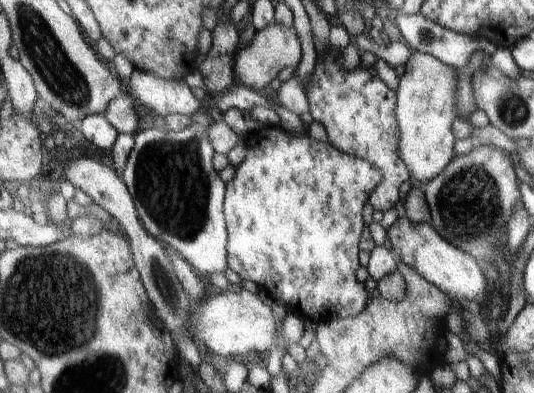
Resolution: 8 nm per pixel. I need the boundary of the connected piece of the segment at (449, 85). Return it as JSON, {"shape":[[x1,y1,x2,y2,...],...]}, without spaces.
{"shape":[[414,51,405,64,397,92,396,116,401,130,400,152,413,177,426,184,441,175,456,156,455,120,459,118,459,74,428,53]]}

